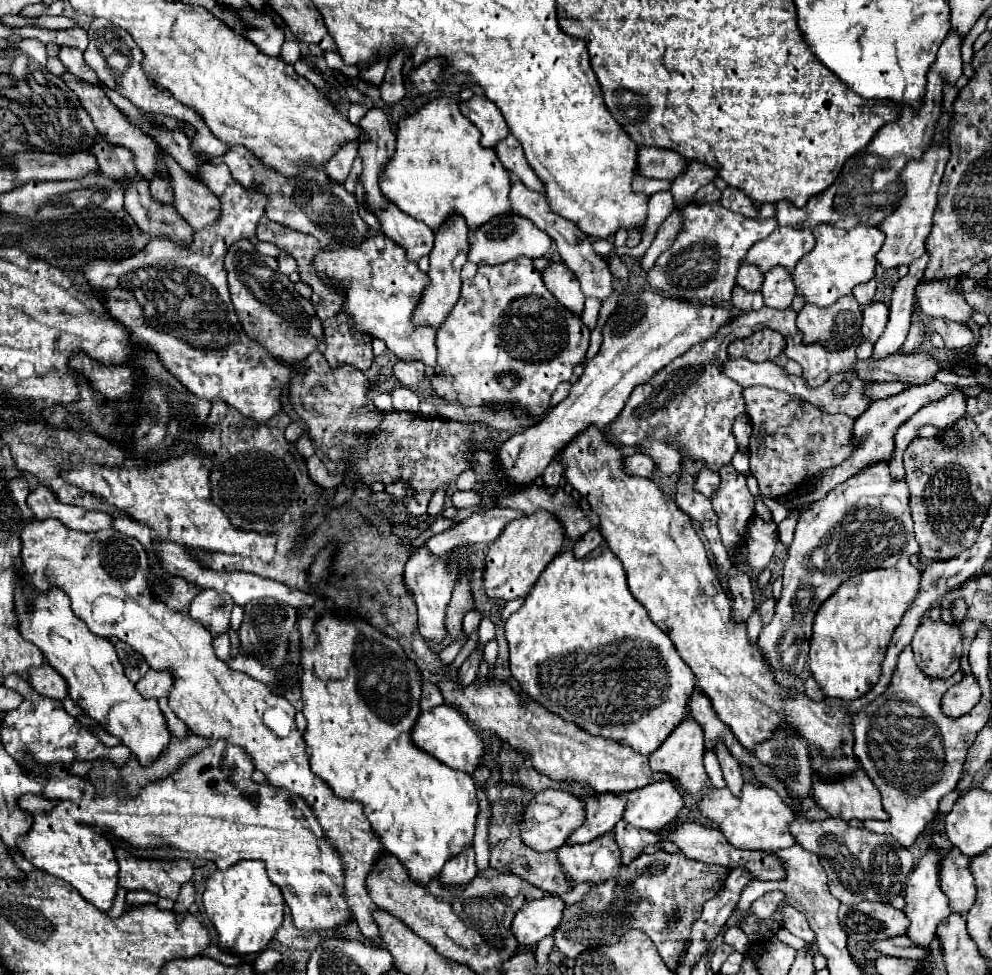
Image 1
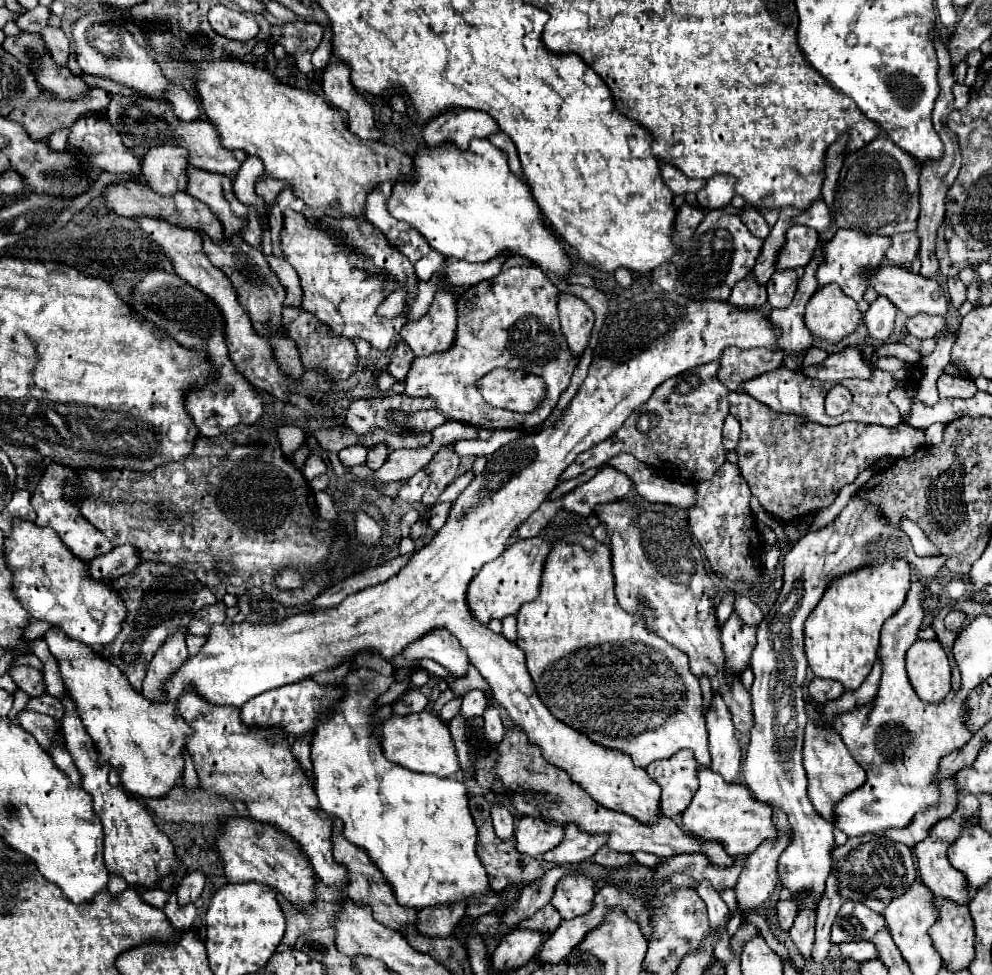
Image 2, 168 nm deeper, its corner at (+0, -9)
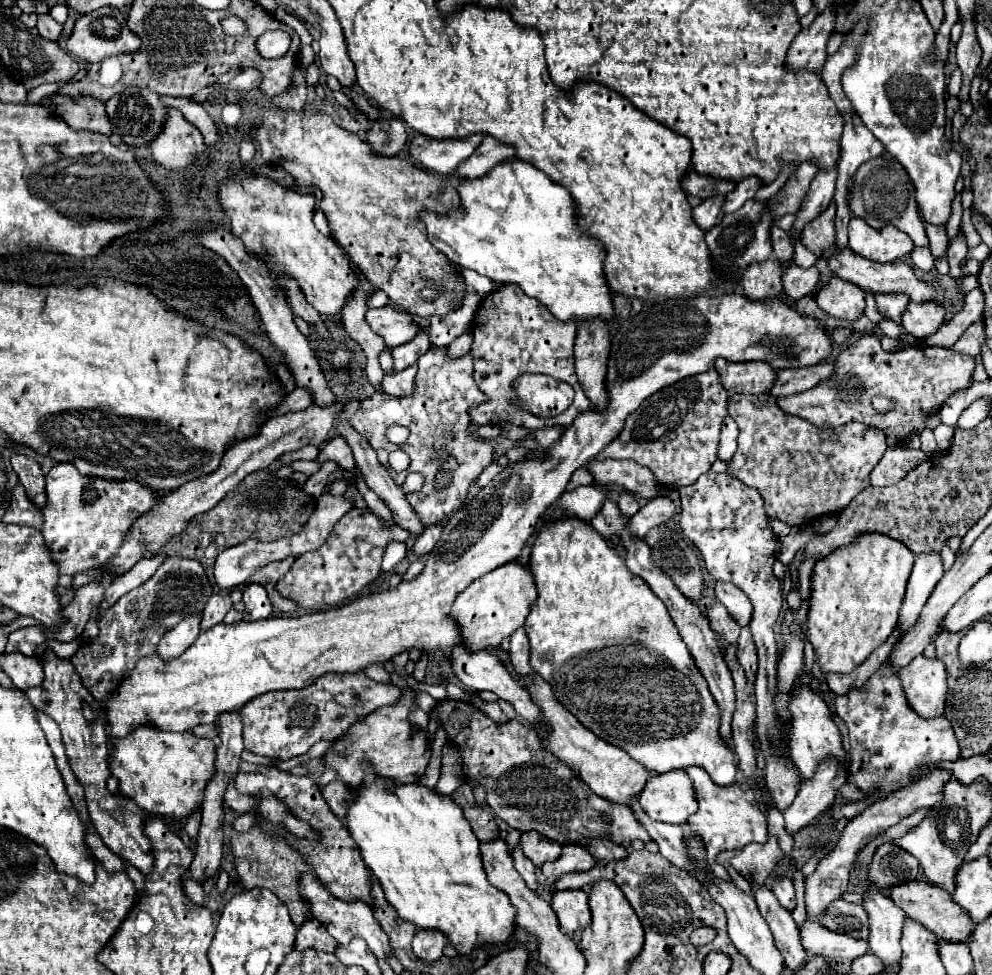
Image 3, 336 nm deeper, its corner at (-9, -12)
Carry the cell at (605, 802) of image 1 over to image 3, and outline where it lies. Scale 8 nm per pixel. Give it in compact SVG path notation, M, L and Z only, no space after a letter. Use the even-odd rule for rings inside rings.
M580 844L562 846L560 858L552 864L552 878L558 878L566 872L582 872L596 866L596 858Z

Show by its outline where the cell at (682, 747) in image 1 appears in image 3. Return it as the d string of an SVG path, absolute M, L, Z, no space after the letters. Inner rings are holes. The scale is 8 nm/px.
M682 768L652 776L638 802L652 820L668 824L684 824L698 808L698 800L694 800L694 788L686 776L686 770Z

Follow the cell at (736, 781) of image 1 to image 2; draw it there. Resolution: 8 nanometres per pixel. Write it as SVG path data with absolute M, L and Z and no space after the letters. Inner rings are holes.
M713 691L709 711L705 715L709 731L709 751L711 751L711 771L725 777L725 781L735 781L741 767L741 747L735 735L731 713L721 697Z

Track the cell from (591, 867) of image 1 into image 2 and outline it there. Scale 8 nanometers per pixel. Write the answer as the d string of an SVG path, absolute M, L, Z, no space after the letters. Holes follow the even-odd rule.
M563 877L555 887L551 905L557 909L561 919L573 919L589 913L593 907L595 883L589 877Z

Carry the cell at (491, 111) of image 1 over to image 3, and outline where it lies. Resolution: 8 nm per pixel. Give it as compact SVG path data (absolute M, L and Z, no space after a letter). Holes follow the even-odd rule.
M418 134L410 142L410 154L428 170L454 174L456 168L474 154L482 140L484 136L470 136L470 140L434 140Z

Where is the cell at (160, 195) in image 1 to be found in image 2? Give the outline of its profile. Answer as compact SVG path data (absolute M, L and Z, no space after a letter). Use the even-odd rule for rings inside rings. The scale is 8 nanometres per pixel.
M177 145L153 147L141 161L141 173L157 193L177 193L187 187L189 151Z

